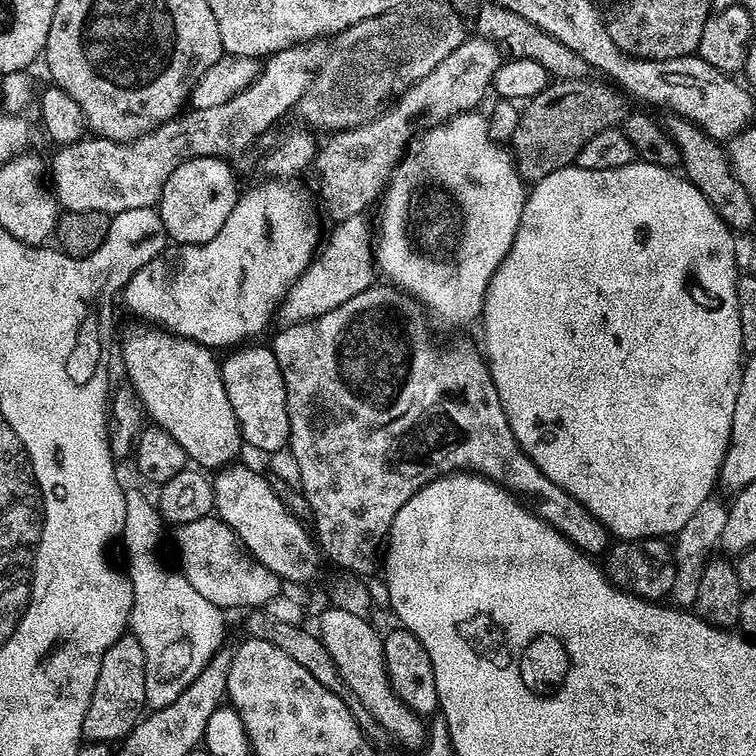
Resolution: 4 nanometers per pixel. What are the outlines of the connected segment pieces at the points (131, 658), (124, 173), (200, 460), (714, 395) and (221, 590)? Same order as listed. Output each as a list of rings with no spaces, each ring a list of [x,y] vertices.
[[[125,634],[106,650],[102,658],[102,670],[98,670],[98,682],[94,682],[94,694],[82,722],[82,737],[93,744],[111,745],[130,734],[141,720],[148,699],[146,698],[146,658],[138,638]]]
[[[320,42],[295,44],[263,61],[262,71],[257,80],[246,90],[234,94],[230,102],[222,102],[222,106],[210,106],[210,110],[192,108],[173,120],[158,126],[153,132],[134,138],[133,140],[106,140],[103,138],[85,138],[73,144],[63,145],[60,152],[50,160],[50,191],[56,203],[64,212],[106,212],[115,214],[126,210],[142,210],[156,208],[160,203],[162,186],[166,186],[166,178],[195,156],[218,156],[233,158],[244,152],[271,124],[276,124],[288,111],[299,105],[302,94],[312,84],[315,62],[323,61],[326,48]]]
[[[136,326],[132,333],[124,340],[120,352],[124,355],[124,372],[128,375],[131,391],[142,405],[147,419],[166,434],[170,434],[174,441],[182,446],[187,459],[201,469],[219,470],[227,468],[237,459],[242,449],[238,418],[234,418],[234,406],[230,406],[230,398],[226,398],[226,386],[222,382],[220,373],[221,361],[215,360],[213,349],[207,348],[193,340],[161,330],[156,326]]]
[[[643,162],[618,166],[614,170],[590,170],[579,166],[569,166],[554,170],[554,174],[546,174],[546,178],[535,181],[531,185],[524,202],[516,237],[508,251],[508,257],[498,266],[494,278],[490,278],[490,286],[486,290],[482,313],[482,321],[484,320],[484,348],[482,347],[482,352],[486,357],[488,372],[492,375],[492,381],[498,390],[502,410],[510,422],[510,430],[514,430],[514,438],[518,442],[518,446],[522,446],[522,450],[532,459],[534,466],[538,466],[538,470],[542,470],[542,474],[546,474],[546,478],[550,478],[550,482],[562,486],[562,490],[566,490],[571,496],[578,498],[578,502],[582,502],[582,506],[586,506],[586,510],[590,510],[590,514],[594,514],[594,518],[598,518],[598,522],[602,522],[609,533],[620,540],[645,540],[651,536],[675,537],[676,533],[682,530],[682,526],[686,526],[686,522],[690,522],[694,510],[698,510],[698,506],[702,506],[702,502],[710,499],[715,493],[712,491],[718,488],[720,467],[724,461],[724,455],[728,453],[728,444],[732,441],[734,402],[738,398],[740,374],[744,371],[746,359],[744,343],[742,342],[742,322],[738,322],[738,290],[736,289],[738,271],[736,272],[735,238],[737,239],[725,220],[716,213],[712,203],[679,171]]]
[[[215,515],[198,518],[198,522],[186,522],[175,529],[176,544],[180,547],[179,571],[183,572],[186,582],[206,598],[215,608],[259,609],[281,595],[282,581],[266,566],[262,566],[238,537]]]

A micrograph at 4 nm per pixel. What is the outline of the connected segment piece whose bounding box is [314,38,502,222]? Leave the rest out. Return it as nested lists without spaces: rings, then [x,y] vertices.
[[[464,39],[426,78],[409,88],[386,111],[362,126],[331,133],[325,139],[328,141],[319,145],[314,168],[320,171],[320,204],[332,222],[367,213],[367,208],[383,197],[392,171],[400,165],[408,145],[418,134],[443,124],[452,116],[481,107],[479,104],[490,92],[494,74],[502,62],[499,51],[491,40]]]

